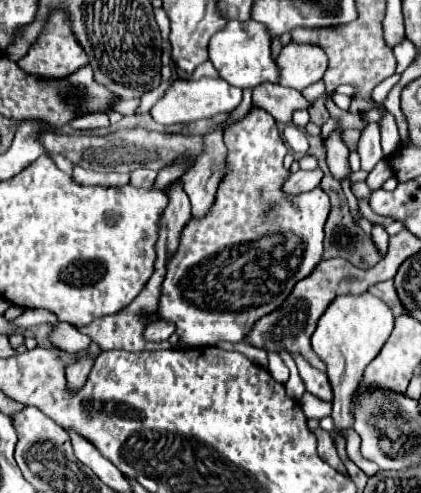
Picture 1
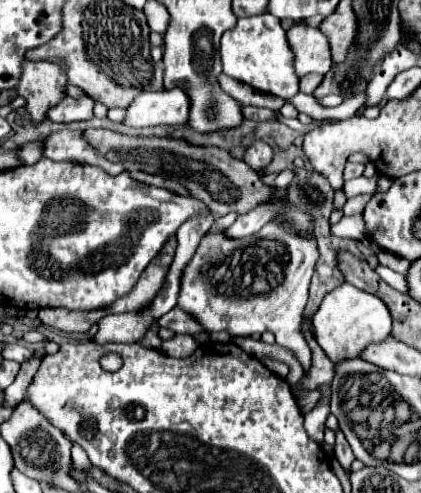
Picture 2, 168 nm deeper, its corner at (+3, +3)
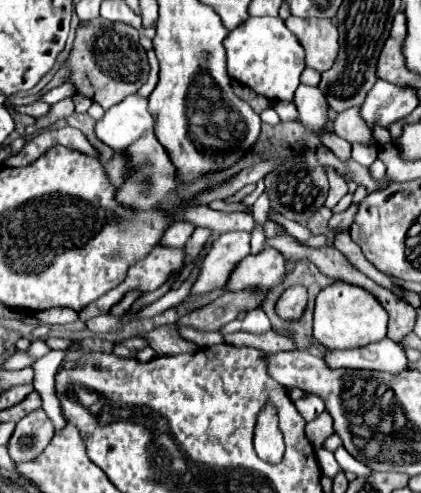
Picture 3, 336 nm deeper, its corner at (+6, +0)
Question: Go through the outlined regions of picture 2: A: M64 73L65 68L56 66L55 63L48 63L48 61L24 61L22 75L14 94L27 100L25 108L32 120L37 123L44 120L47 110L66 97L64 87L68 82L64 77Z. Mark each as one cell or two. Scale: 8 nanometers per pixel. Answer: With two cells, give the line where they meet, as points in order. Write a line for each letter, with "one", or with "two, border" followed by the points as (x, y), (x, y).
A: one

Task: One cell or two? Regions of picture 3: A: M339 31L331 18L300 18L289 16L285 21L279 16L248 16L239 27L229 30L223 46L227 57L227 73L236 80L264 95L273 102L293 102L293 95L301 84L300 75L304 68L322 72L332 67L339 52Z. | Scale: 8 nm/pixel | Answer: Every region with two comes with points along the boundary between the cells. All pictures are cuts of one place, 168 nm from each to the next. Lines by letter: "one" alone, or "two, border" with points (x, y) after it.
A: two, border (285, 21), (285, 26), (303, 49), (306, 67)

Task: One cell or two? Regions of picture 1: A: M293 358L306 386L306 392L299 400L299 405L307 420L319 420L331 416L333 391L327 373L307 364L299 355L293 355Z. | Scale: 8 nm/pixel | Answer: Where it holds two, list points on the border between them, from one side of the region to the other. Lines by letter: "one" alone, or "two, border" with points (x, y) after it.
A: two, border (306, 391), (308, 390), (330, 402)

